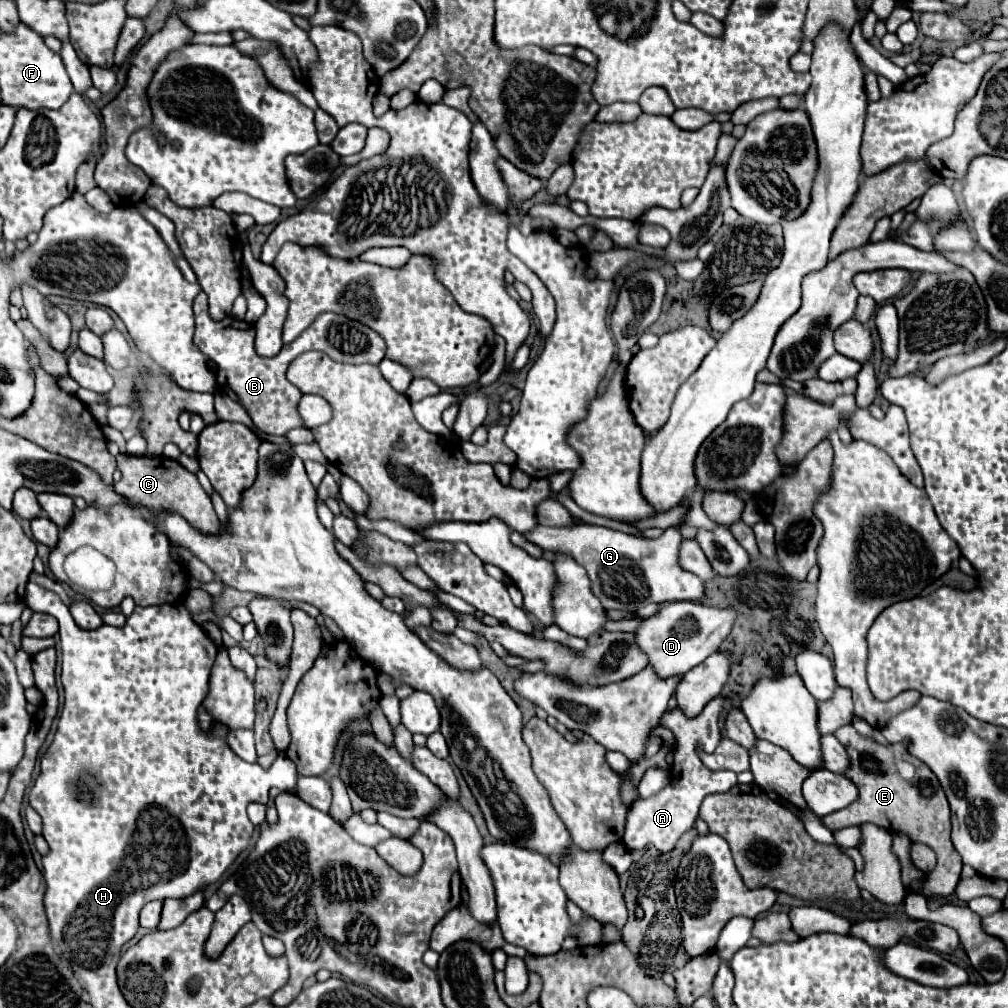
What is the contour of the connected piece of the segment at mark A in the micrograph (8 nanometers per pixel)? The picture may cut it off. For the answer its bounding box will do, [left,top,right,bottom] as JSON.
[623,697,737,853]

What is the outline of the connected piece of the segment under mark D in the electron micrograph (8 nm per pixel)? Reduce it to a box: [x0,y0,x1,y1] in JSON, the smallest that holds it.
[635,601,735,677]

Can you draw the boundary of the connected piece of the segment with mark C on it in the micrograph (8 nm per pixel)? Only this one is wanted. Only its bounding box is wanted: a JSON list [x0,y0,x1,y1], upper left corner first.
[113,455,221,535]

